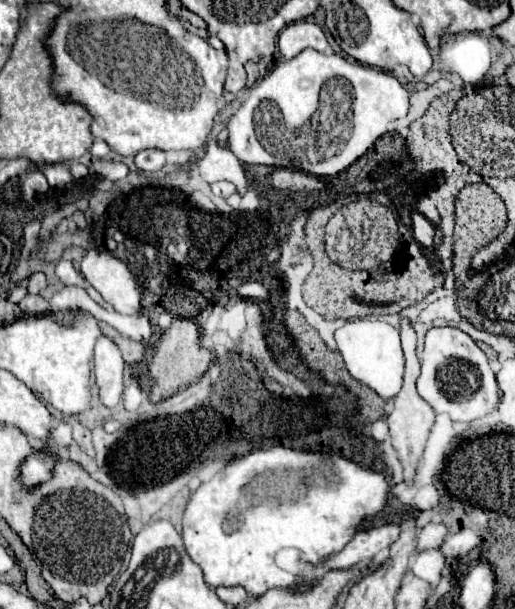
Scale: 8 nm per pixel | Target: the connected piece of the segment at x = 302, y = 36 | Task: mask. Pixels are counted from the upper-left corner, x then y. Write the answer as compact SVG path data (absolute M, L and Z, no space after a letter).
M302 19L302 21L290 23L288 27L284 27L280 31L278 51L282 53L282 57L292 59L306 47L312 47L316 51L328 51L330 49L322 29L316 23L310 23L310 21Z

